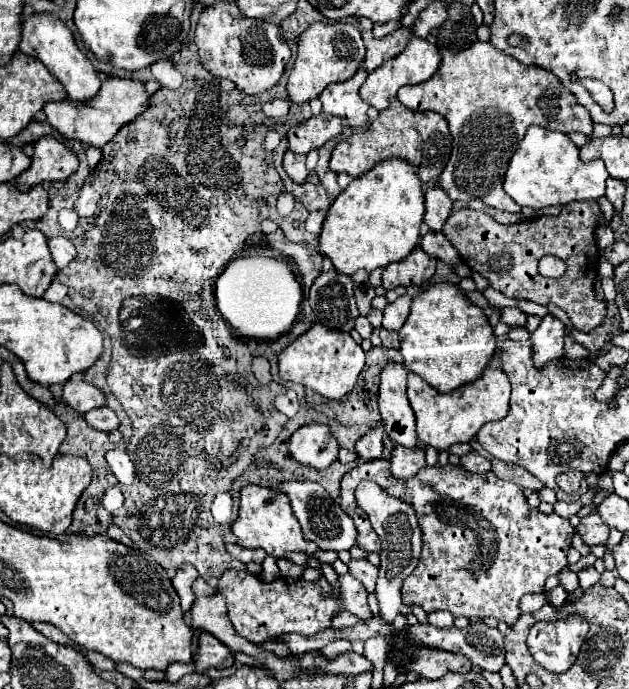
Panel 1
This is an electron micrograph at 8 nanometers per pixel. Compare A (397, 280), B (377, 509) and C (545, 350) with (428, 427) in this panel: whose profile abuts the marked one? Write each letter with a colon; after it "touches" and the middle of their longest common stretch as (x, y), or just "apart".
A: apart
B: apart
C: apart

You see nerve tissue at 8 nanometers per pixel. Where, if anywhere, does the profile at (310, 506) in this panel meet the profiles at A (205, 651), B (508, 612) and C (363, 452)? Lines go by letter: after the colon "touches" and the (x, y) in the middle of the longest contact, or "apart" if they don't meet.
A: apart
B: touches (351, 519)
C: apart

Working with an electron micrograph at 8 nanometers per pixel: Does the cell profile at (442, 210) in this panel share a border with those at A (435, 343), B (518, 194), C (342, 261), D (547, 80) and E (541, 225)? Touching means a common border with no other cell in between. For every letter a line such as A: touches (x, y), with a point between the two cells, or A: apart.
A: apart
B: apart
C: touches (423, 204)
D: touches (445, 192)
E: touches (445, 220)

